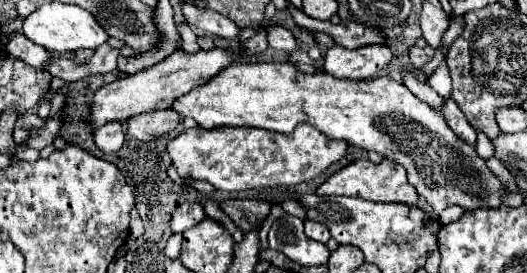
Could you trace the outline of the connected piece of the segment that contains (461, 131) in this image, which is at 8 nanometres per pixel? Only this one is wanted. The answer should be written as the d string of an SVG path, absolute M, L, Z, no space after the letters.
M451 98L443 102L443 118L449 122L449 126L453 128L453 132L457 132L457 136L461 136L461 138L465 138L467 142L475 144L477 134L475 134L473 126L465 120L463 112L457 108L457 104L455 104Z

